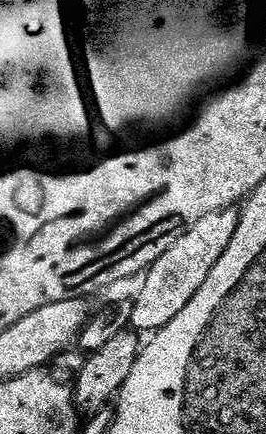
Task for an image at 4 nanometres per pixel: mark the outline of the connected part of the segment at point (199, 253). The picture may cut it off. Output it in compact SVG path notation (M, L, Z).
M229 207L219 212L211 213L202 220L190 226L181 235L178 235L170 247L162 251L159 260L152 263L144 275L143 288L138 292L133 302L131 312L131 326L134 331L149 330L156 332L162 330L195 296L195 292L206 282L211 268L218 263L227 245L235 236L238 227L240 211L236 207Z

